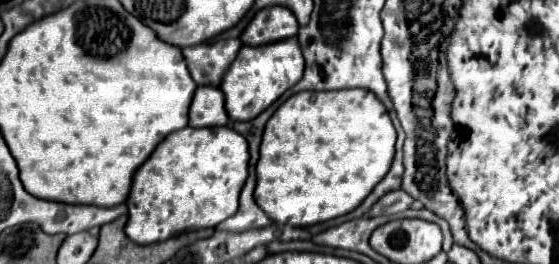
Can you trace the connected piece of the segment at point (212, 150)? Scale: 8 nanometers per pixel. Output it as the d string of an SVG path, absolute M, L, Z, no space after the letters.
M229 126L191 128L171 132L133 174L127 198L129 220L125 234L135 244L153 244L183 230L215 228L239 206L239 188L247 180L247 140Z

